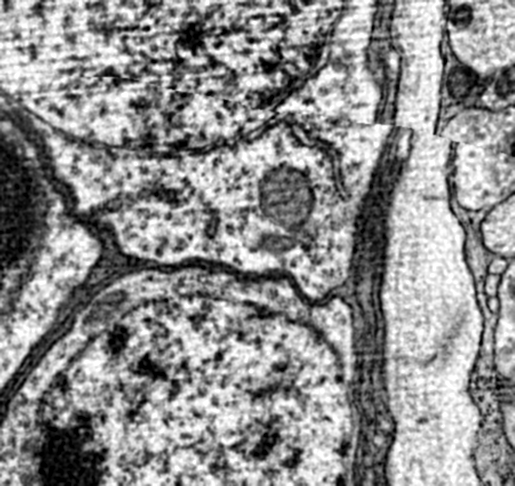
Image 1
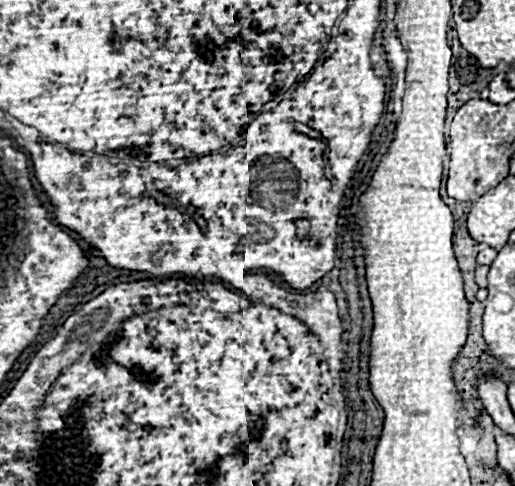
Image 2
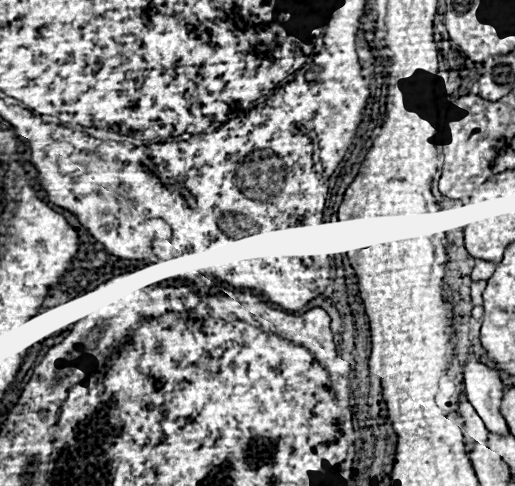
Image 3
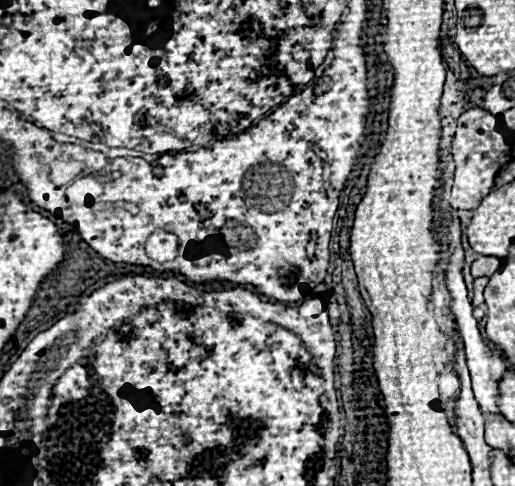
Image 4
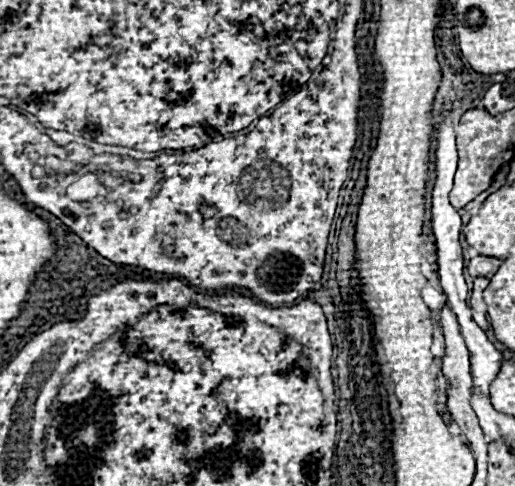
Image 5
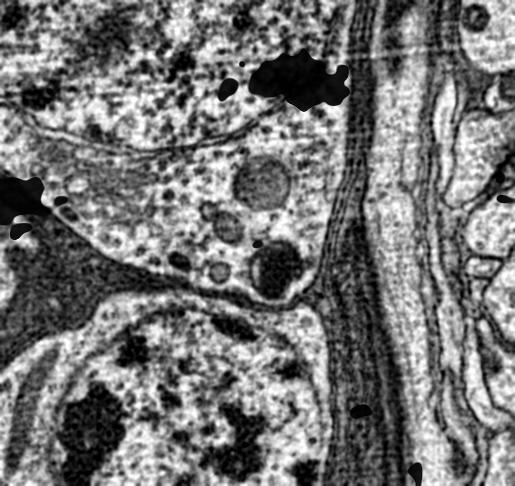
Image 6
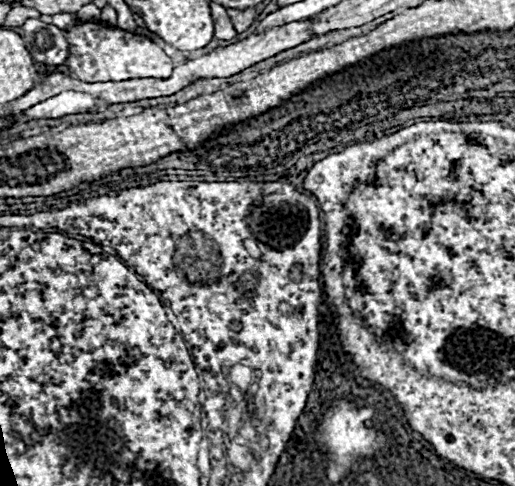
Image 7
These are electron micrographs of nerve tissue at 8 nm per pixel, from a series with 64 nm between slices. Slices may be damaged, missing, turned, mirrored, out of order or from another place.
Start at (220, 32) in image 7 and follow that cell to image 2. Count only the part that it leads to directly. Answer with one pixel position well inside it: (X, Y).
(487, 256)

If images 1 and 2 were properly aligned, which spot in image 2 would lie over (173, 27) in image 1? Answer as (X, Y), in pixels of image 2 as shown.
(183, 38)

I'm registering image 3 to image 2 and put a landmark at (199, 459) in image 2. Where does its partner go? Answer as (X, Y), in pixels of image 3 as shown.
(208, 464)

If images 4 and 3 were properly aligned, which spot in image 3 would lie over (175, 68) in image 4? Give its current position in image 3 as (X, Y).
(165, 54)

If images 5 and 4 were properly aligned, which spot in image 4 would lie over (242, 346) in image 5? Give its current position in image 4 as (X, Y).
(242, 346)

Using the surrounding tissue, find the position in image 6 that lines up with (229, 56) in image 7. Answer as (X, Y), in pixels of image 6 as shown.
(445, 265)

